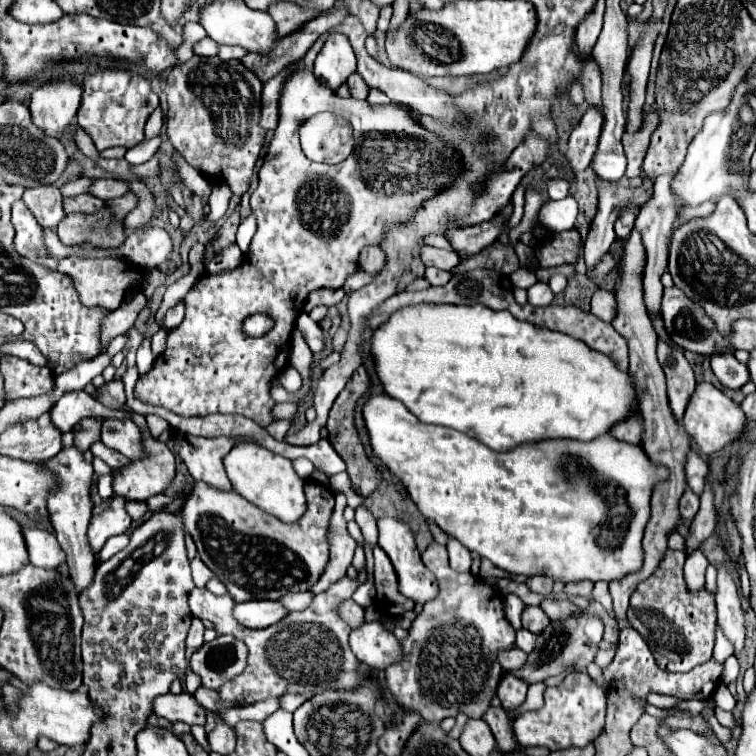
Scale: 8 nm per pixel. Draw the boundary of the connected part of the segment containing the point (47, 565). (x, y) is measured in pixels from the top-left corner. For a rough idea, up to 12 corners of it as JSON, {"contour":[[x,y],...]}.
{"contour":[[24,527],[30,563],[58,569],[66,553],[54,533]]}

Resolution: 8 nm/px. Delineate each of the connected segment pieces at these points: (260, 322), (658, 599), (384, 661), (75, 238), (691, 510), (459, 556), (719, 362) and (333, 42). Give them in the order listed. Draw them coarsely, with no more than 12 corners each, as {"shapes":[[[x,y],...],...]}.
{"shapes":[[[268,314],[250,315],[244,333],[260,337],[274,325]],[[668,551],[628,621],[662,671],[712,657],[714,595],[688,593]],[[380,621],[350,633],[358,661],[384,671],[402,659]],[[110,207],[66,215],[56,233],[64,245],[120,247],[124,223]],[[690,489],[680,499],[682,519],[694,519],[700,505]],[[456,539],[448,541],[450,567],[470,571],[470,551]],[[732,353],[710,359],[718,381],[740,389],[750,381],[746,365]],[[330,33],[314,75],[336,91],[356,71],[344,33]]]}

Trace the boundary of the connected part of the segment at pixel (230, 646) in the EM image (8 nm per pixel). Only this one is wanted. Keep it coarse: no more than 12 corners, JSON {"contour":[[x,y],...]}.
{"contour":[[218,635],[190,657],[204,687],[218,689],[244,671],[248,649]]}

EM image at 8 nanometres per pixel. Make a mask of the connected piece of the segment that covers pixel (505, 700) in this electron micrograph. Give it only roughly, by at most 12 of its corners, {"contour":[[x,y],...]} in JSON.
{"contour":[[504,675],[498,685],[502,707],[508,713],[524,703],[528,685]]}

